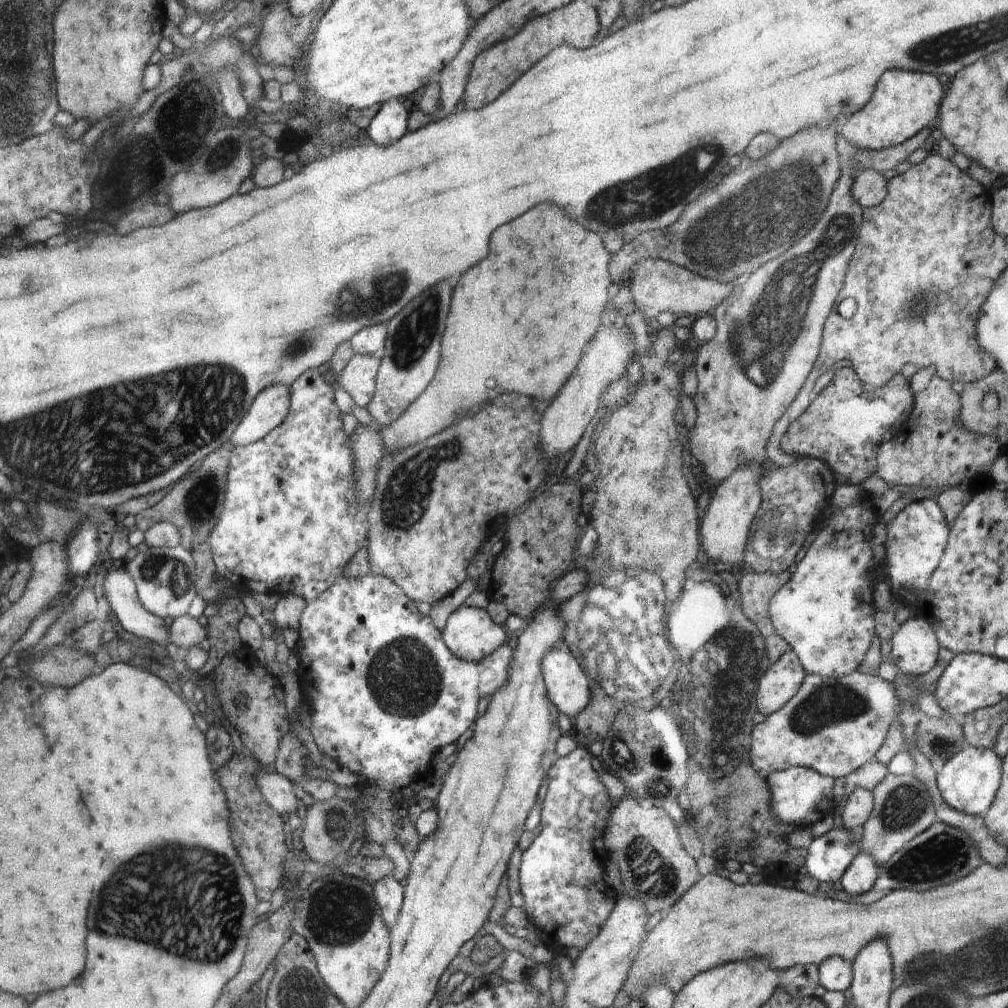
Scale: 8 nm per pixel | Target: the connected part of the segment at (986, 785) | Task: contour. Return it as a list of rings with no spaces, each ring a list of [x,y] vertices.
[[[967,746],[948,761],[944,761],[940,768],[935,769],[934,778],[940,795],[948,806],[971,816],[986,817],[1001,788],[1003,772],[1003,758],[993,749]]]

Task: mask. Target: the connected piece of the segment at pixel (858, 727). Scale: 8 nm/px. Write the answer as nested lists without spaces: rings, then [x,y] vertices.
[[[857,670],[843,677],[821,677],[807,673],[800,690],[780,711],[773,712],[759,723],[753,732],[753,751],[750,760],[762,781],[769,774],[790,767],[806,767],[834,778],[844,778],[857,771],[875,758],[883,746],[890,726],[900,714],[901,702],[896,696],[894,684],[885,681],[878,675],[869,675]]]

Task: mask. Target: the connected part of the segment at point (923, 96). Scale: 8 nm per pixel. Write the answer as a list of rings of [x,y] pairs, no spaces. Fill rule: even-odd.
[[[888,70],[881,76],[873,90],[873,98],[856,115],[843,120],[841,133],[852,145],[859,149],[874,151],[896,147],[911,136],[926,128],[942,102],[942,86],[936,75],[932,73],[920,74],[918,71]]]

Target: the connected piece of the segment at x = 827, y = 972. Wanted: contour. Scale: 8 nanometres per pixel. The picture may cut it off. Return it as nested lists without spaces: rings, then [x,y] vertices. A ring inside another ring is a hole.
[[[832,956],[819,965],[819,985],[826,991],[844,993],[853,982],[852,964],[838,956]]]

